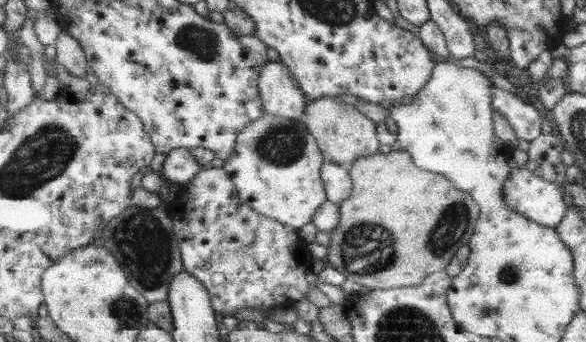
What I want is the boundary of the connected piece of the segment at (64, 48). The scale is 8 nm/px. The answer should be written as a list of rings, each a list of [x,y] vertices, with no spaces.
[[[63,30],[54,47],[56,48],[57,61],[68,69],[71,75],[85,77],[85,67],[88,65],[85,50],[73,34]]]

